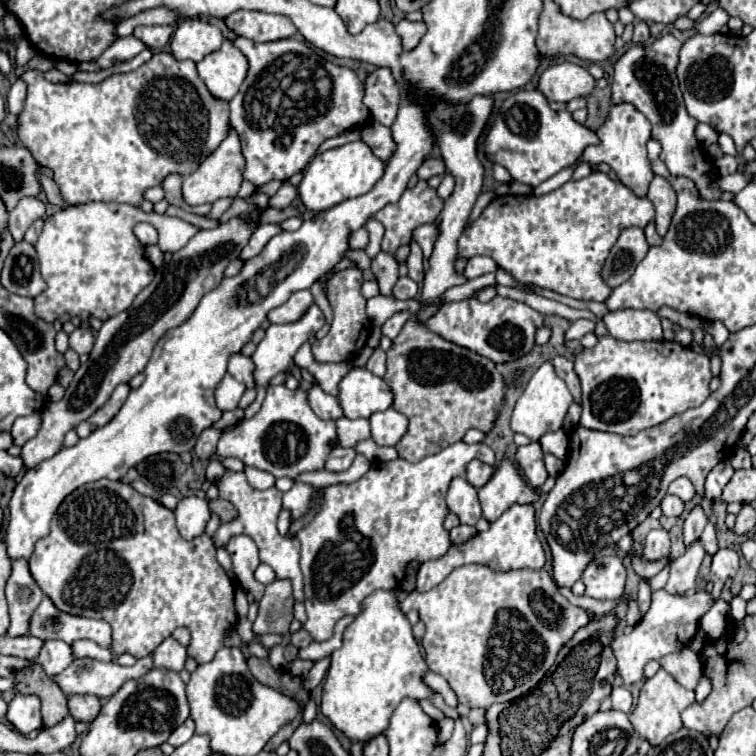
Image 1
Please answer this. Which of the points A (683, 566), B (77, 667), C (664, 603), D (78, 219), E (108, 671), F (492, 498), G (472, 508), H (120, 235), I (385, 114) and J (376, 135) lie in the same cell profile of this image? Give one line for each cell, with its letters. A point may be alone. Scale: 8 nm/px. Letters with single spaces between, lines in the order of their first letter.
A
B E
C
D H
F
G
I
J

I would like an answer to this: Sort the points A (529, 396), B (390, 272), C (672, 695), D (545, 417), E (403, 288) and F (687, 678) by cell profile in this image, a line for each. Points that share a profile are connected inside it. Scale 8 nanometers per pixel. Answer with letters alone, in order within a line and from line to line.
A D
B
C
E
F

